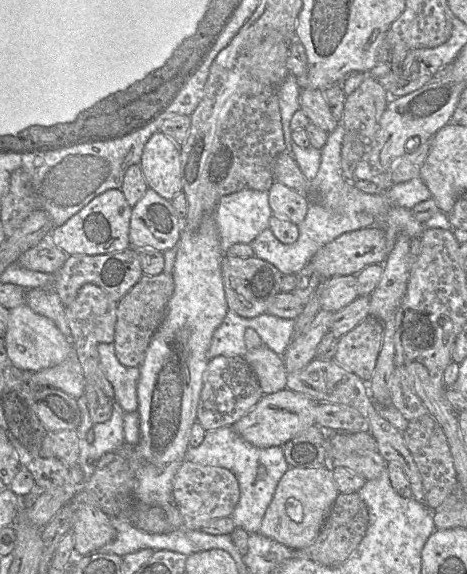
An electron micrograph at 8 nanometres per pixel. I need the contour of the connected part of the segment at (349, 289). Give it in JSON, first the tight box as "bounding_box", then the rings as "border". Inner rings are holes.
{"bounding_box":[320,275,357,313],"border":[[[357,275],[335,276],[322,282],[320,307],[334,313],[357,297]]]}

